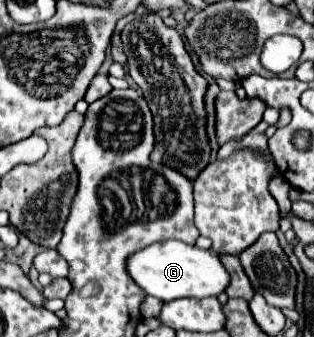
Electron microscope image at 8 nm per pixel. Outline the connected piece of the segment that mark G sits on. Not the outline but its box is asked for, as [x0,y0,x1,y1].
[128,239,230,303]

